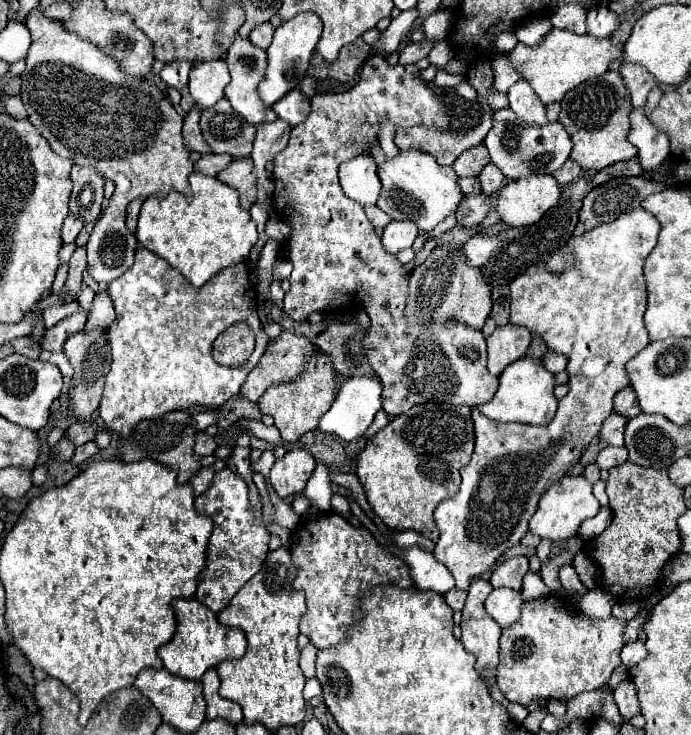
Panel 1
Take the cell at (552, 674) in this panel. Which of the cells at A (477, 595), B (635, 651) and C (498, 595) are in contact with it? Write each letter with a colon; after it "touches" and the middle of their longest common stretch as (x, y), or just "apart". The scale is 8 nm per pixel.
A: touches (499, 655)
B: touches (619, 653)
C: touches (517, 618)

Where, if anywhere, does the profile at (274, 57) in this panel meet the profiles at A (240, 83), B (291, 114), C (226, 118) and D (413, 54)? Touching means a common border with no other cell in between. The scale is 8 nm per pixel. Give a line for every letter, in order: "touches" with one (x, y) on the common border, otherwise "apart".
A: touches (260, 81)
B: touches (284, 95)
C: apart
D: apart

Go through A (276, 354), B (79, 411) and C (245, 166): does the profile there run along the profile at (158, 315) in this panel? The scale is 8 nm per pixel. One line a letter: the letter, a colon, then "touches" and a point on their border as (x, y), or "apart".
A: touches (254, 366)
B: touches (108, 369)
C: apart

